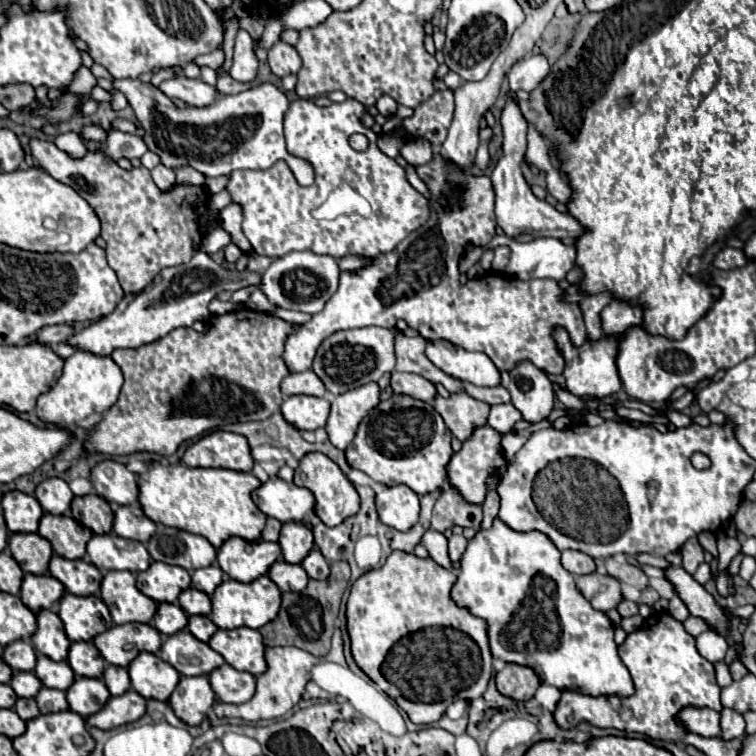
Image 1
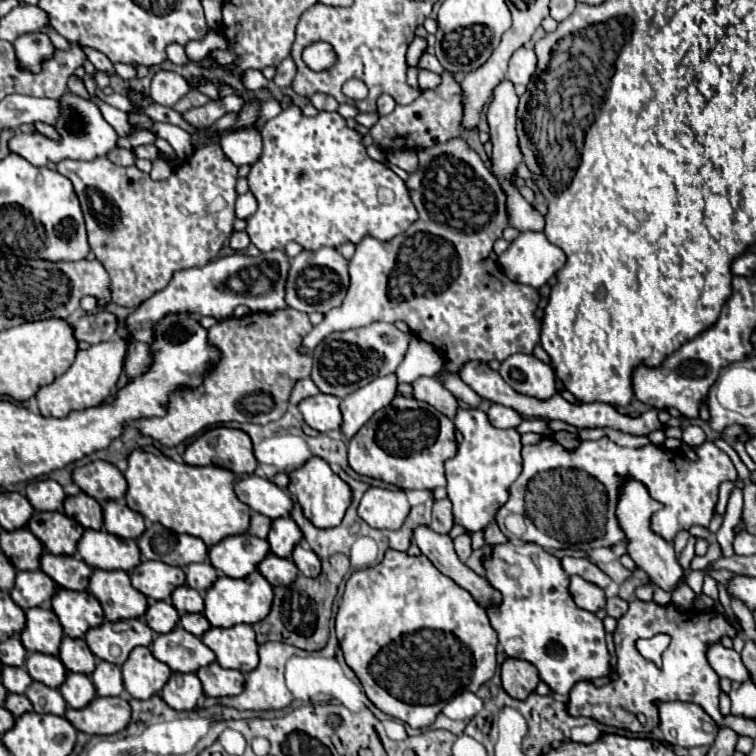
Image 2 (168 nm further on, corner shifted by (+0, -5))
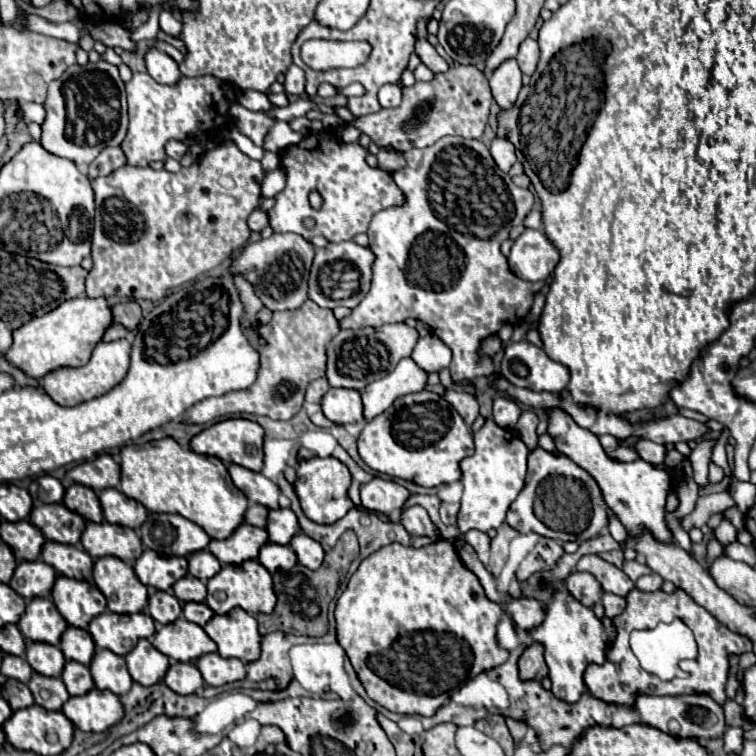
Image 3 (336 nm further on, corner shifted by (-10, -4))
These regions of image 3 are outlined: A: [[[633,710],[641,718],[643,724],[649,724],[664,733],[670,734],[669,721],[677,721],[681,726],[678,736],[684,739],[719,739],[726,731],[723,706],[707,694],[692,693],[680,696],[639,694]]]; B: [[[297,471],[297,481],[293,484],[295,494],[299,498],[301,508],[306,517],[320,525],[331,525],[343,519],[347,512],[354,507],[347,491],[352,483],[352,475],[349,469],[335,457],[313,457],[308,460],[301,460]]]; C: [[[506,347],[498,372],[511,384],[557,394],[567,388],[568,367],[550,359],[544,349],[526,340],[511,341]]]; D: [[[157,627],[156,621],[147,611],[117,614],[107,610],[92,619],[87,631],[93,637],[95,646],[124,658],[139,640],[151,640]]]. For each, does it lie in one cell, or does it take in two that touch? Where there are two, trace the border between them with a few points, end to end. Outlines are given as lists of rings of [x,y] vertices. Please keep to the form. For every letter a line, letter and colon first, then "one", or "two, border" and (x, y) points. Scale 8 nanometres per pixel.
A: one
B: one
C: one
D: one

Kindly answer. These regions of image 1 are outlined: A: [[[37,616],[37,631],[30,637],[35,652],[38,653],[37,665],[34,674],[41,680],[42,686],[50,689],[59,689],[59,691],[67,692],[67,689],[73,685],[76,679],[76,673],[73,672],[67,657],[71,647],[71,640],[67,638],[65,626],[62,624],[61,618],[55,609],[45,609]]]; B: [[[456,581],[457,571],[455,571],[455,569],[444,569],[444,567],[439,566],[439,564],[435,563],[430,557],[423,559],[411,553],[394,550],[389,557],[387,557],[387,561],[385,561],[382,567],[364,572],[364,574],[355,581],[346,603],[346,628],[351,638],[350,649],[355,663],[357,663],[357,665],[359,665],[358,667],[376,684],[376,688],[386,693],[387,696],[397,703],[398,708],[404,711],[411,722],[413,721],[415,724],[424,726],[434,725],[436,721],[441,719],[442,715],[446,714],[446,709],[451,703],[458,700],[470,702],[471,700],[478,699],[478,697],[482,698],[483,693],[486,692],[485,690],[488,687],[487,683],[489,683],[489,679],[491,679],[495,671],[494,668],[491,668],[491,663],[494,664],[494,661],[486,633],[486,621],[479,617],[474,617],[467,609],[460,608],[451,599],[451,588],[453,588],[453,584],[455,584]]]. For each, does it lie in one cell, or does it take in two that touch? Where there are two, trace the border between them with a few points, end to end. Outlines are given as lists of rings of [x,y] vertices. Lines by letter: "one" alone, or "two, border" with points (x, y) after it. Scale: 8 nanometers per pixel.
A: two, border (38, 654), (44, 654), (53, 660), (66, 661)
B: one

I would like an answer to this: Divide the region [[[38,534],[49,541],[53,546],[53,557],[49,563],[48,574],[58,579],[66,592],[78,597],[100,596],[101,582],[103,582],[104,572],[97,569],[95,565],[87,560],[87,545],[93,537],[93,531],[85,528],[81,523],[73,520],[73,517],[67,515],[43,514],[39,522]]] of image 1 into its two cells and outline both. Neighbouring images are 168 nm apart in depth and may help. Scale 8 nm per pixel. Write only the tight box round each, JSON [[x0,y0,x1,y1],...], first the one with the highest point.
[[38,514,93,560],[48,554,104,597]]

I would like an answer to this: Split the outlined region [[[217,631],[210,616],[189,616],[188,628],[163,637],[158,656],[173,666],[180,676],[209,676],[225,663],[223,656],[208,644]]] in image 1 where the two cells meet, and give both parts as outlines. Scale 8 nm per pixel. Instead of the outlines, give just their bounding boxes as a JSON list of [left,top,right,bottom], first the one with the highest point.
[[188,616,218,643],[158,628,225,677]]

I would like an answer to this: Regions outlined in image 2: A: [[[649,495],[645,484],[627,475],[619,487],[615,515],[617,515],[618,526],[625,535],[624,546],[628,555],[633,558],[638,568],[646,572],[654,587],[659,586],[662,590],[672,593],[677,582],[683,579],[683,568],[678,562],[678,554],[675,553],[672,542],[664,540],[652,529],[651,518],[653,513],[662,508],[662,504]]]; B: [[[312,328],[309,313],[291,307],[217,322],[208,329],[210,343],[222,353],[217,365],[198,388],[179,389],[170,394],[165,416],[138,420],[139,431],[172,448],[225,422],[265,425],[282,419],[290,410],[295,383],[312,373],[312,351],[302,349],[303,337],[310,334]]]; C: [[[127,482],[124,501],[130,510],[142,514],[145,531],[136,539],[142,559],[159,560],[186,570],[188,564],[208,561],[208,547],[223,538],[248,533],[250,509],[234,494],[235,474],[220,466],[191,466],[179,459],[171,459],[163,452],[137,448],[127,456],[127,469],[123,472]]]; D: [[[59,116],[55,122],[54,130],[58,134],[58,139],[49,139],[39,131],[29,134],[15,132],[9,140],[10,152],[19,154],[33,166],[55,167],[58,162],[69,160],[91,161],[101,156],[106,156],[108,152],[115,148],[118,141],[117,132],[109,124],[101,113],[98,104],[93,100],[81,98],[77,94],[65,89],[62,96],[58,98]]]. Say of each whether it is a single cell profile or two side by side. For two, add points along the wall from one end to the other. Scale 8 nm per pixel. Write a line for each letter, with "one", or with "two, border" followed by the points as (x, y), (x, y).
A: one
B: one
C: two, border (144, 519), (159, 521), (174, 531), (195, 535), (208, 546)
D: one

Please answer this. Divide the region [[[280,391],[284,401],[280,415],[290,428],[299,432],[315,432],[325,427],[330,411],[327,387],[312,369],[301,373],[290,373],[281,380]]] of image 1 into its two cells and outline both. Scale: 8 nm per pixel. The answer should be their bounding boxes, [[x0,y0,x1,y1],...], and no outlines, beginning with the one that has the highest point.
[[280,369,329,398],[280,395,330,432]]

